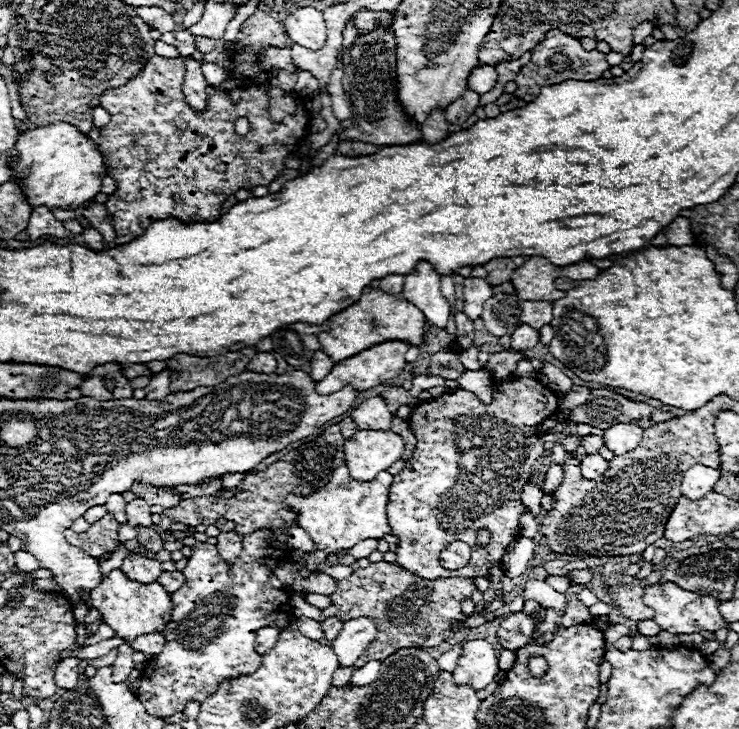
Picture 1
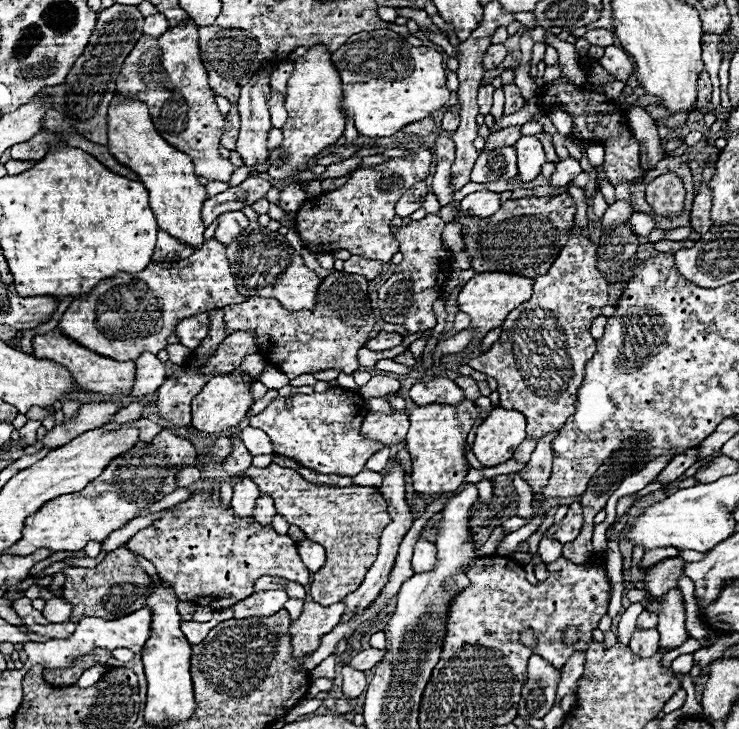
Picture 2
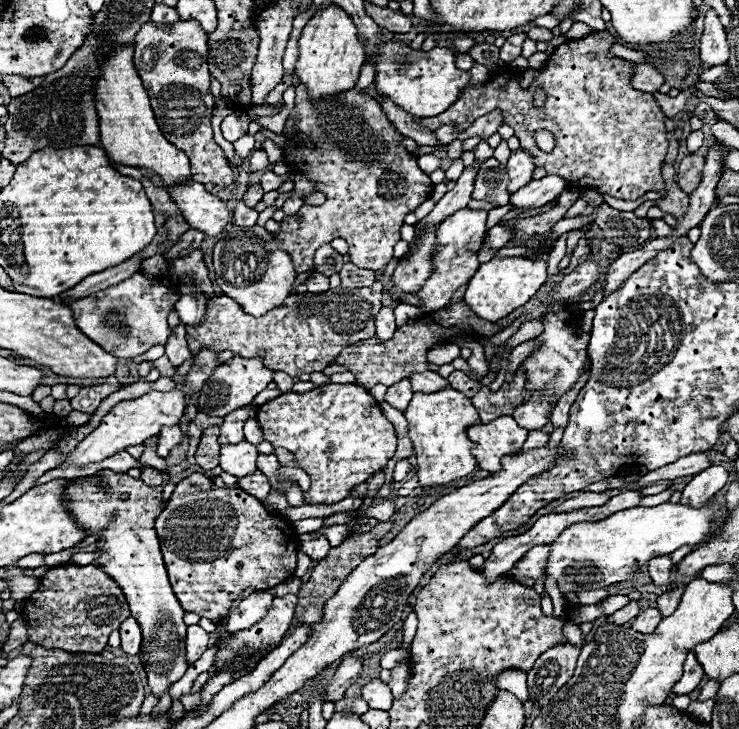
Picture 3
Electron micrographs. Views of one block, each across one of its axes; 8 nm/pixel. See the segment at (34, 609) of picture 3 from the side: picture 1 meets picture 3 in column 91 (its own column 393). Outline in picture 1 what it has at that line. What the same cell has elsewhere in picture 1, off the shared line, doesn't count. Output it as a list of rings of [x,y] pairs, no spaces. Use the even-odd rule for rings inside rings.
[[[374,562],[338,580],[338,590],[330,596],[330,602],[338,606],[336,616],[344,622],[366,616],[374,620],[378,630],[376,640],[352,668],[358,670],[368,660],[384,660],[398,648],[428,648],[446,642],[456,634],[456,626],[460,626],[460,606],[464,600],[470,600],[474,588],[476,584],[470,578],[424,580],[388,562]]]

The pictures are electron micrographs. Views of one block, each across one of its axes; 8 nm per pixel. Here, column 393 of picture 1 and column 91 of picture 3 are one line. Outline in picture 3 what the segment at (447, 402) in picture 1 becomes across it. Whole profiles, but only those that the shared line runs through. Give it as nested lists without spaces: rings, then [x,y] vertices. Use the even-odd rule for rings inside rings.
[[[102,470],[100,476],[106,480],[112,492],[108,494],[96,482],[88,480],[70,484],[66,488],[68,510],[72,512],[72,516],[76,516],[76,520],[80,520],[82,528],[88,528],[88,534],[102,532],[100,548],[104,550],[104,554],[94,560],[94,564],[100,564],[120,584],[120,588],[124,588],[124,594],[128,596],[132,616],[142,628],[142,648],[138,656],[148,672],[152,694],[160,698],[168,692],[170,684],[178,682],[188,670],[184,648],[186,624],[182,622],[184,610],[168,582],[160,542],[154,530],[154,520],[164,508],[160,502],[162,486],[152,488],[142,480],[130,478],[128,474],[116,474],[112,470]],[[122,494],[128,494],[128,500],[120,500],[118,496]]]

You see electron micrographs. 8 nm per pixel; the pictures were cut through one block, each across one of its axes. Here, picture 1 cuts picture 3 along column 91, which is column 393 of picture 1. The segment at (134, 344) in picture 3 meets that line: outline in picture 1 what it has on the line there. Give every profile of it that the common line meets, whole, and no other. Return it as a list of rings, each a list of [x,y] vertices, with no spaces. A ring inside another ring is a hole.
[[[366,288],[356,304],[334,314],[328,320],[330,332],[320,332],[318,338],[322,344],[322,352],[326,352],[334,362],[340,362],[370,348],[372,344],[386,342],[386,340],[406,340],[410,346],[420,344],[424,336],[422,332],[424,324],[426,324],[424,314],[414,304],[406,302],[402,294],[386,296],[382,290]]]

